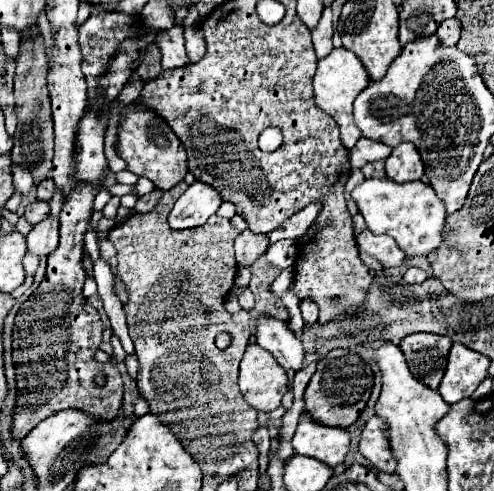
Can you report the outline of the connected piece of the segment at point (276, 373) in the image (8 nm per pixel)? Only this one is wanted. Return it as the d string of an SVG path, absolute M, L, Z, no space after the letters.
M248 345L246 353L242 357L240 363L240 379L238 379L240 391L244 395L244 399L258 411L274 411L280 407L280 401L284 397L284 393L288 391L288 375L284 369L280 369L280 365L276 365L276 359L262 349L260 345Z

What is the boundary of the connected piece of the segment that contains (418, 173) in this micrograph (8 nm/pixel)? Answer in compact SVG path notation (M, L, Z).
M400 143L398 147L394 147L392 155L386 159L386 175L396 183L422 179L424 165L420 153L412 143Z

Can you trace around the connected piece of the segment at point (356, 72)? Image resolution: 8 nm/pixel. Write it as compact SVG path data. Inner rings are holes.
M334 49L328 57L318 61L318 69L314 75L316 105L320 109L324 109L330 117L334 117L334 121L340 127L340 139L342 139L344 147L348 147L348 149L352 149L356 145L356 141L362 137L362 131L356 127L354 117L352 117L352 103L358 97L358 93L362 93L368 85L370 85L370 75L368 75L366 67L348 49Z

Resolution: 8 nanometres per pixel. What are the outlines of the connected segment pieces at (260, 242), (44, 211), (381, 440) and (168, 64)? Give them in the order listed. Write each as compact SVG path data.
M242 231L238 237L236 237L236 243L234 243L234 249L236 249L236 261L238 261L238 267L248 267L252 265L258 257L262 257L266 253L270 245L270 239L268 235L258 235L258 233L252 233L252 231Z
M32 201L32 203L26 205L24 217L26 217L26 221L28 221L30 225L36 225L36 223L42 221L44 217L48 217L48 213L50 213L50 207L48 207L46 201Z
M372 417L364 431L362 431L362 439L360 439L360 453L378 469L378 471L386 471L386 473L394 473L396 467L396 459L392 455L390 443L386 441L386 433L376 427L376 417Z
M174 25L168 31L160 31L156 45L162 51L162 69L176 69L190 63L184 49L184 29L180 25Z

